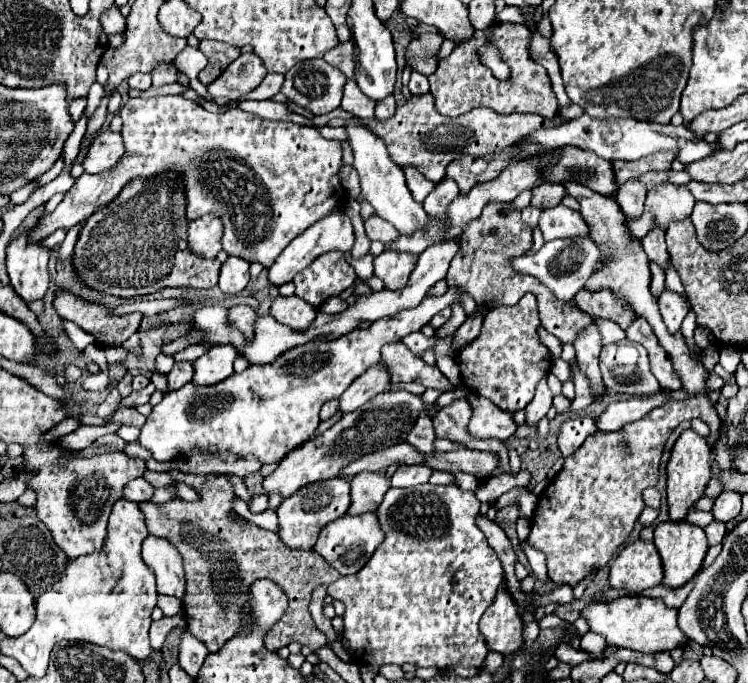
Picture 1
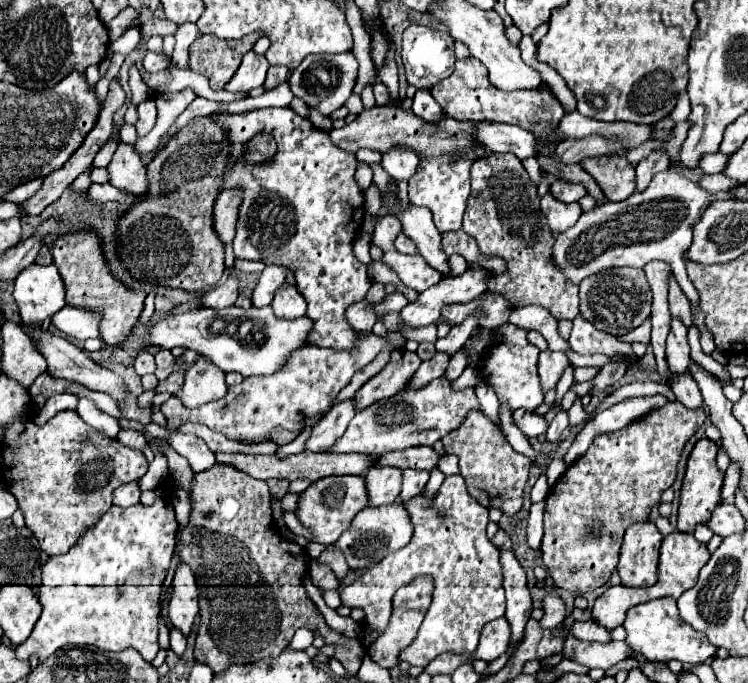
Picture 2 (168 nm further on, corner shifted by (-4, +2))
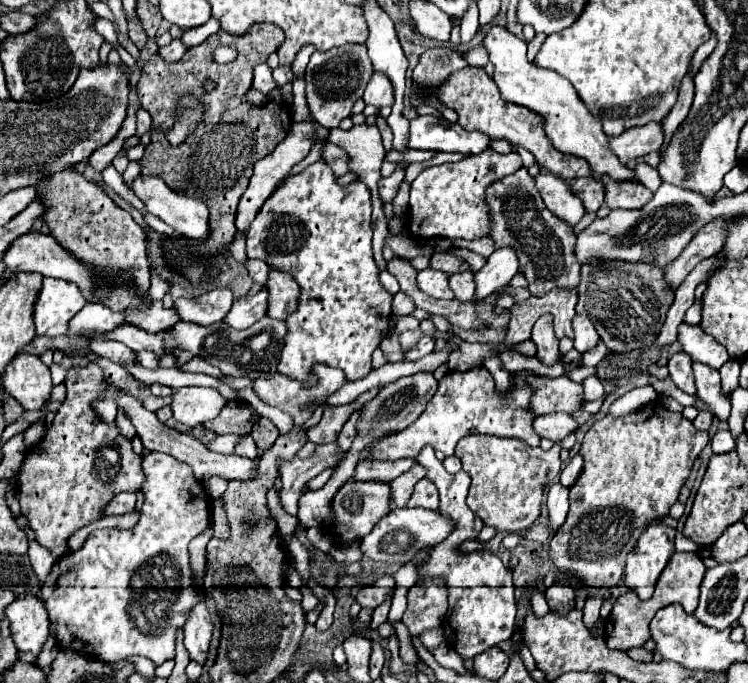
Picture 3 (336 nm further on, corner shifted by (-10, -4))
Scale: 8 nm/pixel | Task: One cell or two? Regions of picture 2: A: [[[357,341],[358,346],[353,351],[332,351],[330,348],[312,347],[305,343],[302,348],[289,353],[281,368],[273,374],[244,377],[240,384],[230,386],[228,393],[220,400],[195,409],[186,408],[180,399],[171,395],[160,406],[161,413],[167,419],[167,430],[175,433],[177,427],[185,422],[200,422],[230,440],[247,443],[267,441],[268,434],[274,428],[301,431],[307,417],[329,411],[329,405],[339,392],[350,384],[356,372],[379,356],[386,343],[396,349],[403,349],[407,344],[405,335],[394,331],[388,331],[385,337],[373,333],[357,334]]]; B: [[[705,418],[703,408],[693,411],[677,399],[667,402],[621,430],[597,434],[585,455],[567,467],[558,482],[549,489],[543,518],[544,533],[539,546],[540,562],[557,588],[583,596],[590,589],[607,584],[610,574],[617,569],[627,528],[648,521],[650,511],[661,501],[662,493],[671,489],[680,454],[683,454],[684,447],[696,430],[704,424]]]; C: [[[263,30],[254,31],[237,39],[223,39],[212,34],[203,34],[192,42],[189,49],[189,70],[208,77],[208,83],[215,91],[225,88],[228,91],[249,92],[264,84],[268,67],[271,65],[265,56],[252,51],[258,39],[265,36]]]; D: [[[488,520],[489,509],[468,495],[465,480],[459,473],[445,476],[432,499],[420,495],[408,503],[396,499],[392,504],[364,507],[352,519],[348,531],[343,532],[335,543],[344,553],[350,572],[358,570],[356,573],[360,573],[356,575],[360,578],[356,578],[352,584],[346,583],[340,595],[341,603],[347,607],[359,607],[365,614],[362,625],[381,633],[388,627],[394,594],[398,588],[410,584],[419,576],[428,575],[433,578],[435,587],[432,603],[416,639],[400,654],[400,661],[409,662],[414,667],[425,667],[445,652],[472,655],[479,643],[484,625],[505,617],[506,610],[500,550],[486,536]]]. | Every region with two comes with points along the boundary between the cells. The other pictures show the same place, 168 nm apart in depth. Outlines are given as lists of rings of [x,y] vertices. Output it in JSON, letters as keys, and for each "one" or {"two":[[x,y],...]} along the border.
{"A":"one","B":"one","C":{"two":[[251,51],[242,58],[232,78],[223,87]]},"D":{"two":[[405,503],[413,526],[410,539],[403,546],[359,572]]}}

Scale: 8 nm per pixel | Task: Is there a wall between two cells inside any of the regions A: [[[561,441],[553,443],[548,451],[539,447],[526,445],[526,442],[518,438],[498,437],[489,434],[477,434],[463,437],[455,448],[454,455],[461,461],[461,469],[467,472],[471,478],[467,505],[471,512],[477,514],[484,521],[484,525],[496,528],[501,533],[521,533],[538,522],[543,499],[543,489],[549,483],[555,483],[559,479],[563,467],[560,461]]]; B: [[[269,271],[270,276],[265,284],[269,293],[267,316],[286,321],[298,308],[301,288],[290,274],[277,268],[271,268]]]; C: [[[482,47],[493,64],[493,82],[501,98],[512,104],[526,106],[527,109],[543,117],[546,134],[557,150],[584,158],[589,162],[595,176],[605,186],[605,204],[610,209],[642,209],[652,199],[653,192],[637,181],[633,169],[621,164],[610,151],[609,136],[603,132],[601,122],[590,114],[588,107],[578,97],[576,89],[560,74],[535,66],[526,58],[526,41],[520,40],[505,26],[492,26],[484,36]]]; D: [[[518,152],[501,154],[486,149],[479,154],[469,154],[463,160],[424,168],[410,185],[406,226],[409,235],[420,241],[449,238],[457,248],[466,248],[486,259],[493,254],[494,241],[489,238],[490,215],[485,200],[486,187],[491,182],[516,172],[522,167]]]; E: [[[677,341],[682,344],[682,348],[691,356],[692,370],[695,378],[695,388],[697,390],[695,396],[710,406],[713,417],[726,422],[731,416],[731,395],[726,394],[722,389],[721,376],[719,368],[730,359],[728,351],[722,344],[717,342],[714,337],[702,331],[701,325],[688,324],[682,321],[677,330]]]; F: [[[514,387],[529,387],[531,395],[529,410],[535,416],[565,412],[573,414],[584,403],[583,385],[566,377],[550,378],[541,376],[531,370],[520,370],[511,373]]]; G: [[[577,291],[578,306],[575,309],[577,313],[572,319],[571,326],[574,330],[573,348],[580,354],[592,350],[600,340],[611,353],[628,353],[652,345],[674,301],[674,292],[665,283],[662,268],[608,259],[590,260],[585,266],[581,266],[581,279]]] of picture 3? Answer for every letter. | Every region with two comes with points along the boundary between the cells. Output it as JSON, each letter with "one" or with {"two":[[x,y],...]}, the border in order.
{"A":"one","B":"one","C":{"two":[[598,176],[605,174],[616,180],[636,180]]},"D":{"two":[[486,236],[477,237],[472,240],[462,237],[453,237],[451,239]]},"E":{"two":[[693,361],[697,360],[706,363],[718,370]]},"F":"one","G":{"two":[[577,313],[584,315],[589,320],[600,339]]}}

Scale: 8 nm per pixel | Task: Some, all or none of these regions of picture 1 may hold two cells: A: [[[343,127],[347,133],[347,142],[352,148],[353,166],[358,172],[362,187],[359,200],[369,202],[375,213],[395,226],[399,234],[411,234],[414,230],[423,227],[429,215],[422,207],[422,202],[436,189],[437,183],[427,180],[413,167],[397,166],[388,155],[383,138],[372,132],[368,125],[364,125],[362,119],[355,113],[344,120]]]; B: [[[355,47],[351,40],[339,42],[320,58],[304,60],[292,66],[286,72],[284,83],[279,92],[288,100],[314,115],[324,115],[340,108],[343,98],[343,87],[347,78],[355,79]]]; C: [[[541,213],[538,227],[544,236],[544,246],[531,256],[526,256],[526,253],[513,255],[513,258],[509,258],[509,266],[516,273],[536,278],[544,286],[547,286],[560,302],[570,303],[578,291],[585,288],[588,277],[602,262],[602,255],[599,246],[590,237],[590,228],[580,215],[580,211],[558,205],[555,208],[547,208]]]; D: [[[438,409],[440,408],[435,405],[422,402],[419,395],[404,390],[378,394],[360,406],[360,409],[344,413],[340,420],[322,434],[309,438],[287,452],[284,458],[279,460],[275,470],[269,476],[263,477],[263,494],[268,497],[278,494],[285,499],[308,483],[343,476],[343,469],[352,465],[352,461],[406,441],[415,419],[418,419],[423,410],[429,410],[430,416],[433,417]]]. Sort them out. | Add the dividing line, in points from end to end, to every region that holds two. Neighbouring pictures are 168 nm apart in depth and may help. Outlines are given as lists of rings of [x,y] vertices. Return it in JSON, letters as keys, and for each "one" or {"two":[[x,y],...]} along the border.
{"A":{"two":[[403,168],[402,171],[407,189],[413,199],[421,203]]},"B":{"two":[[320,57],[337,67],[347,77]]},"C":{"two":[[589,237],[565,237],[545,242]]},"D":"one"}

